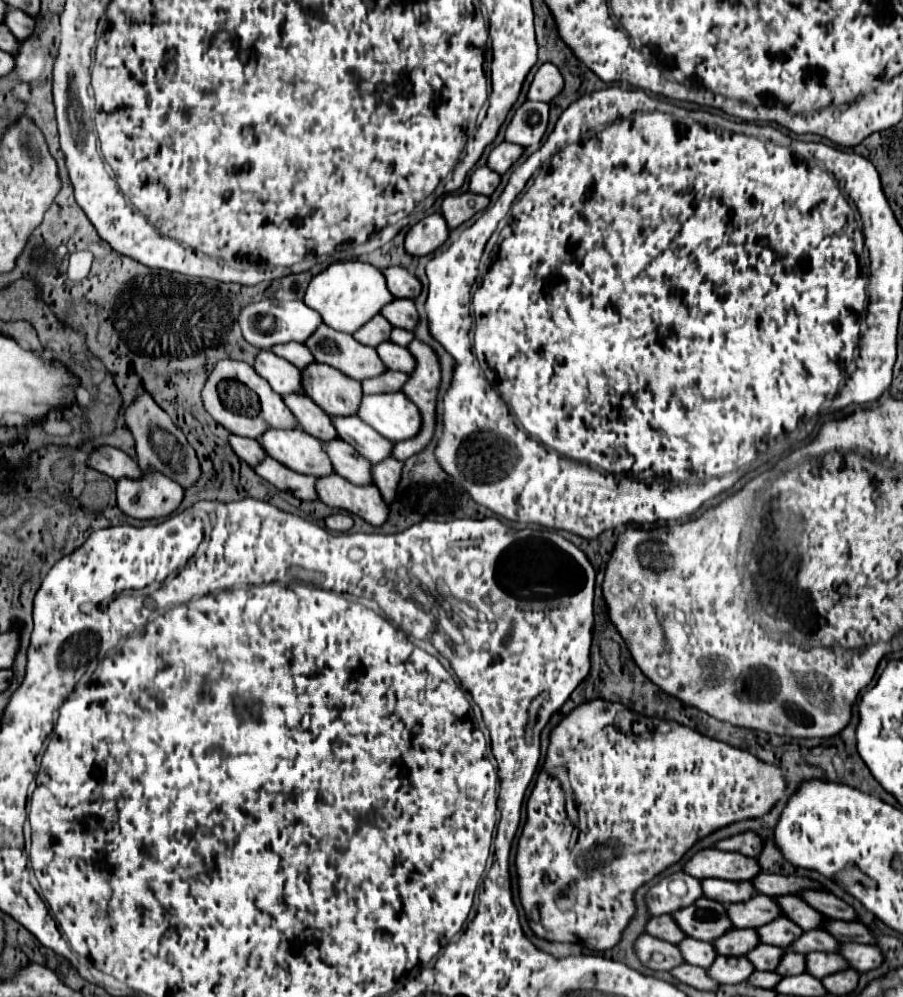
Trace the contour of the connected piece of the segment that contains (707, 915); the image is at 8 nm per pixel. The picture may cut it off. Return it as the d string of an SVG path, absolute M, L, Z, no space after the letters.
M699 898L685 910L677 910L671 916L687 936L707 942L719 938L721 934L733 928L727 918L725 904L709 898Z

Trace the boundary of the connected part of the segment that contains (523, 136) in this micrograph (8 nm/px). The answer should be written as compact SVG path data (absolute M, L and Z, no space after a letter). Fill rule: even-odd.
M525 100L513 114L507 130L505 140L519 144L523 148L531 144L539 144L545 134L549 122L549 106L545 102L531 102Z

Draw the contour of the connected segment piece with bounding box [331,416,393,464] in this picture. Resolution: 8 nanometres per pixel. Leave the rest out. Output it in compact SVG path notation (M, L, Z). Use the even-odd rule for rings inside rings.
M331 416L331 422L339 434L341 440L349 442L363 458L367 458L371 464L377 464L391 456L393 442L377 434L371 426L367 426L357 416Z

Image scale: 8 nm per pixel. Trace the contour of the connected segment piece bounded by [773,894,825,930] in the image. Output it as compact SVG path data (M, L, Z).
M775 896L773 898L777 902L777 906L781 906L783 916L787 916L789 920L793 920L797 926L801 926L803 930L815 930L821 926L821 918L825 918L823 914L819 914L817 910L813 910L811 906L807 906L805 902L801 902L801 898L795 896Z

